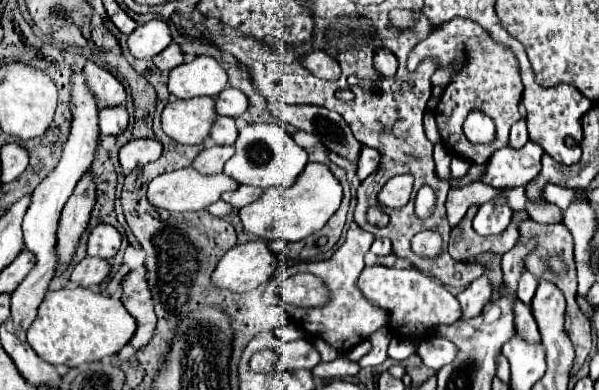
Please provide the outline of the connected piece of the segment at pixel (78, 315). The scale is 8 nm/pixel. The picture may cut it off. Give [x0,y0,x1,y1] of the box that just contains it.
[27,288,135,368]

